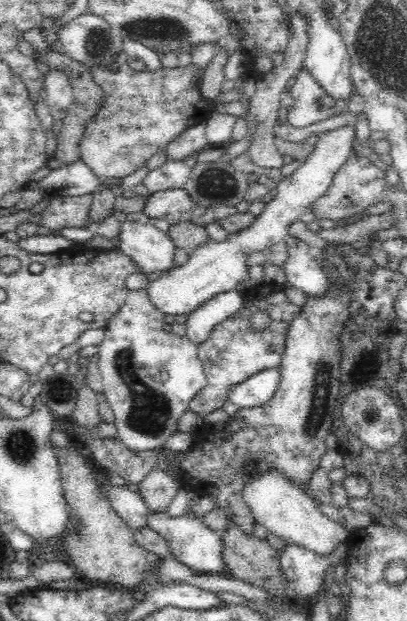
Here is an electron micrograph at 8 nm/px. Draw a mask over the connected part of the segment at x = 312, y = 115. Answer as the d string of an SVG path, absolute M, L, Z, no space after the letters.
M300 67L296 73L295 84L291 86L291 95L294 98L294 107L288 110L288 121L296 128L304 128L306 125L312 127L317 121L328 119L349 111L350 100L334 100L332 95L326 93L322 86L306 67Z

